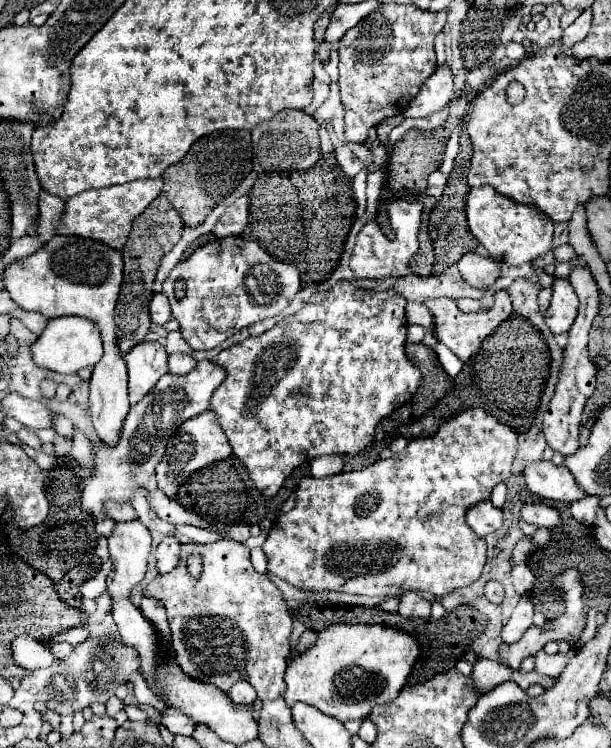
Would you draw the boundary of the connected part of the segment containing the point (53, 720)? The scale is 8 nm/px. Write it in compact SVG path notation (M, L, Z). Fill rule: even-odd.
M39 702L39 712L50 722L53 729L60 728L60 716L51 707L47 706L47 702Z

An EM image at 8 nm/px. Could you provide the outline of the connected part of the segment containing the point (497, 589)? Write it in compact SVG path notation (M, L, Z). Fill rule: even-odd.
M486 582L486 586L484 586L484 594L486 594L486 598L488 598L490 602L500 604L502 598L504 598L504 588L502 588L500 582Z

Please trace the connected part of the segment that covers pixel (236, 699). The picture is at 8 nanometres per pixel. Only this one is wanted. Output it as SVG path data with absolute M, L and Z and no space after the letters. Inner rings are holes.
M236 682L230 692L228 692L228 698L232 700L232 704L236 706L254 706L256 702L256 690L252 686L248 686L248 682Z

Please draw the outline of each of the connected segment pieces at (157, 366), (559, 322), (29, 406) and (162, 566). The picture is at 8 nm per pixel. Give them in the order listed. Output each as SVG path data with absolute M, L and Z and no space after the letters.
M142 342L136 344L124 360L128 368L130 404L136 404L168 372L168 354L158 342Z
M562 278L554 280L552 288L554 288L554 294L544 320L554 334L562 334L562 332L568 332L570 326L574 324L574 318L578 312L578 296L570 286L570 282Z
M8 394L2 402L6 416L16 418L28 428L52 428L54 410L40 400L30 400L18 394Z
M166 536L164 542L156 550L156 570L158 574L168 574L176 568L180 556L180 542L174 536Z

